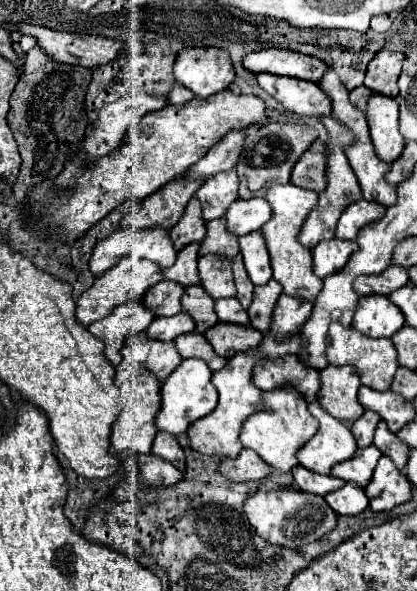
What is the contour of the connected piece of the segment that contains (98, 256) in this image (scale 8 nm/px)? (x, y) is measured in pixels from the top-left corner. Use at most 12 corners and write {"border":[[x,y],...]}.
{"border":[[118,229],[96,243],[90,271],[100,277],[124,255],[174,265],[162,229]]}

